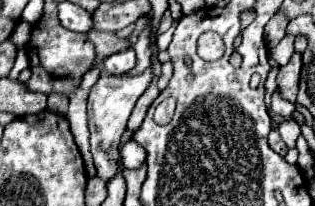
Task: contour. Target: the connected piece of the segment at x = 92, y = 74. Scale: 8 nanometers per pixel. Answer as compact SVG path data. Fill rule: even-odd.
M91 67L89 73L83 75L83 83L79 85L79 89L69 97L69 111L67 111L67 121L71 125L71 133L75 137L75 143L83 155L85 167L87 167L87 175L95 175L95 167L93 167L93 159L89 153L89 129L87 129L87 95L89 89L95 85L95 81L101 75L100 67Z

